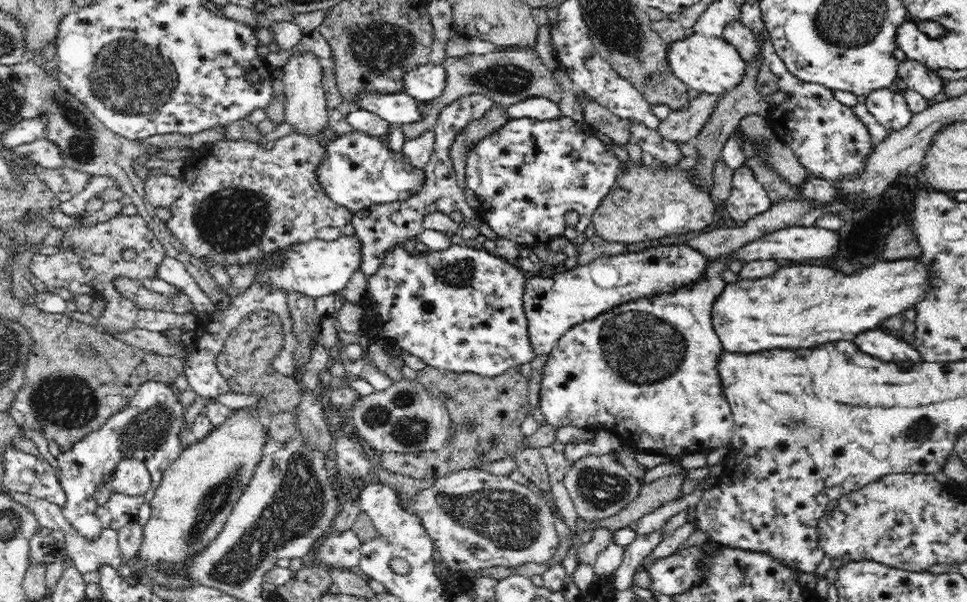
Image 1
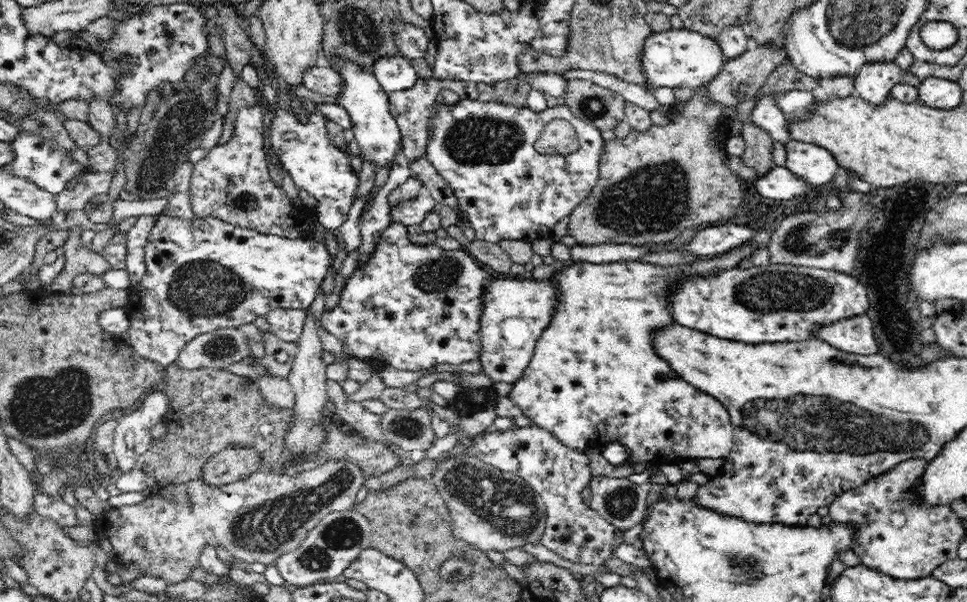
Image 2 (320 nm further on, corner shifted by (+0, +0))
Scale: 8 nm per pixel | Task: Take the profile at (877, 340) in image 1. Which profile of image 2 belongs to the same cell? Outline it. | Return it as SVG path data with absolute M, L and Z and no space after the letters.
M868 314L842 320L842 324L834 324L834 328L826 328L826 332L822 332L822 340L850 354L868 356L878 352L874 340L874 326Z

